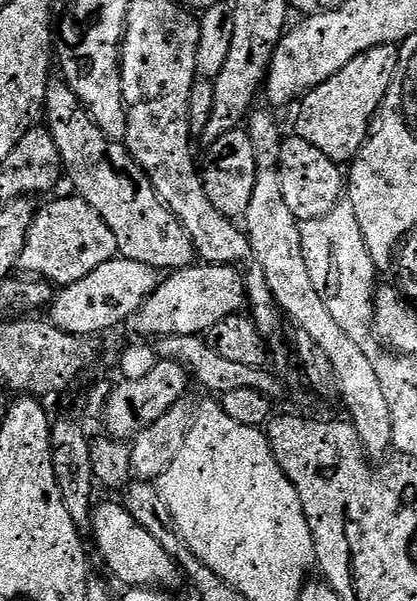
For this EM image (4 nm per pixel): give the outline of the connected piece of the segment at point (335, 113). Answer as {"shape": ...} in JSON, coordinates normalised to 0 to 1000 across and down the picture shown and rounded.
{"shape":[[[950,77],[902,78],[847,98],[782,138],[763,138],[731,161],[736,165],[731,186],[722,191],[719,230],[755,241],[765,255],[784,255],[784,261],[794,261],[794,268],[811,275],[827,275],[854,265],[866,243],[890,223],[914,173],[923,170],[954,103],[957,85]]]}

